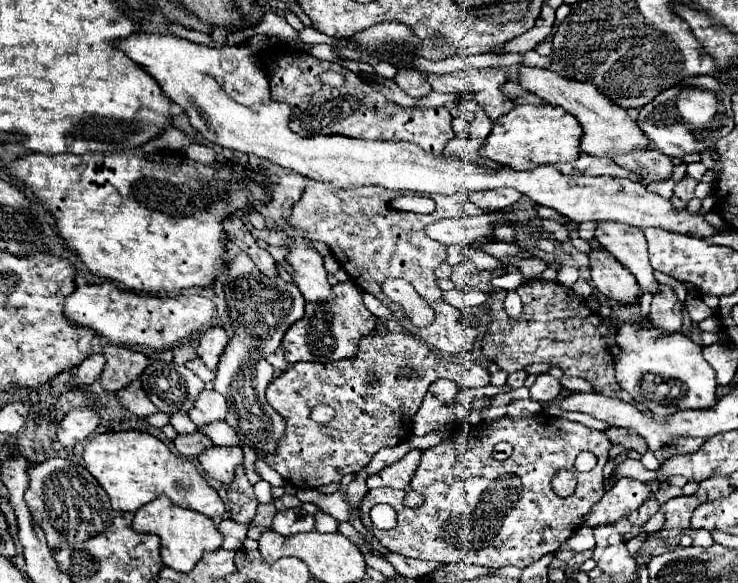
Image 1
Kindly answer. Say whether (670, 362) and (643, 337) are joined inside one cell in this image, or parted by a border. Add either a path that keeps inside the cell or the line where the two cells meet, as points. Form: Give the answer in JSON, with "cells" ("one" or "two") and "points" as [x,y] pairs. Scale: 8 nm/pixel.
{"cells":"one","points":[[655,355]]}

